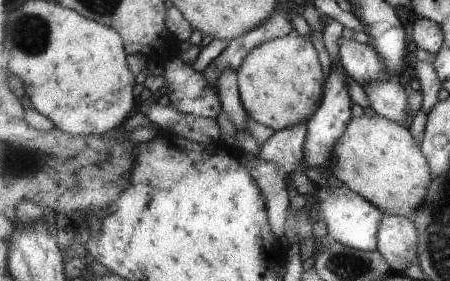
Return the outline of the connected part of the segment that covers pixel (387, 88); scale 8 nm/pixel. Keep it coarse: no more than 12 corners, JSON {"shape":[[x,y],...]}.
{"shape":[[368,83],[371,112],[409,128],[409,88]]}

